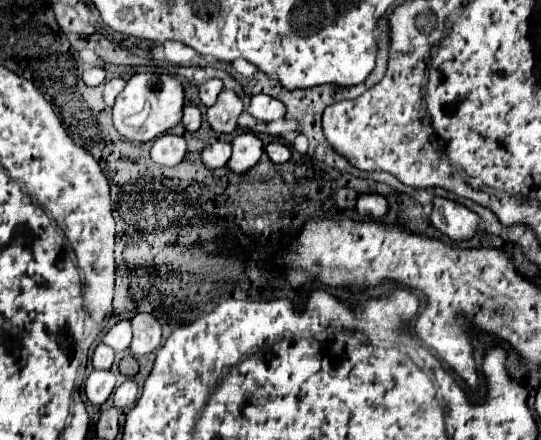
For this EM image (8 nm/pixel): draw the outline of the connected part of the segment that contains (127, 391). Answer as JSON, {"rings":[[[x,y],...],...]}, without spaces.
{"rings":[[[127,379],[125,383],[121,383],[121,385],[115,389],[115,393],[113,393],[113,405],[115,405],[117,409],[127,409],[127,407],[131,407],[135,401],[137,401],[137,385],[135,385],[131,379]]]}

